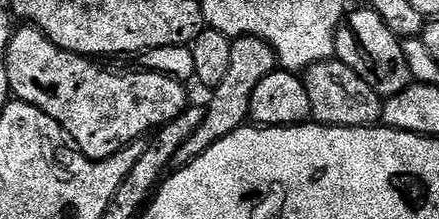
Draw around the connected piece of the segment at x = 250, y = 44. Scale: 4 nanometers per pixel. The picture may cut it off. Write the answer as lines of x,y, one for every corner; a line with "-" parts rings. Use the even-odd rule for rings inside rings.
238,38
231,48
231,65
227,67
227,76
223,79
223,84
219,84
212,91
213,99
205,106
205,119
195,132
187,138
187,144
179,148
179,152
173,158
173,166
180,168
191,164
207,148
219,144
223,136
231,136
239,127
246,125
250,121
249,109
251,108
251,92
255,92
255,87
263,76
267,76
277,66
277,56
272,48
263,40
258,38

